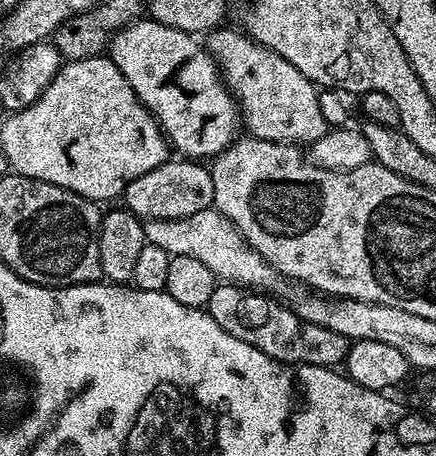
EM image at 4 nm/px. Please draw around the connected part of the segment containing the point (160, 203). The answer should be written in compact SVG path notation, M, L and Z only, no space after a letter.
M168 159L160 167L148 171L148 175L140 175L140 179L126 182L125 208L143 222L184 219L188 215L196 215L196 211L211 208L213 204L212 175L205 164L194 159Z

